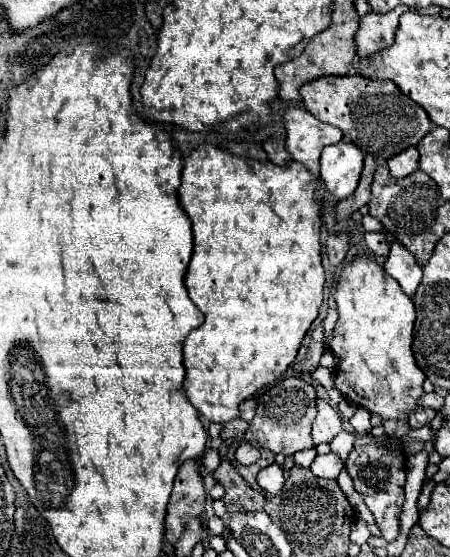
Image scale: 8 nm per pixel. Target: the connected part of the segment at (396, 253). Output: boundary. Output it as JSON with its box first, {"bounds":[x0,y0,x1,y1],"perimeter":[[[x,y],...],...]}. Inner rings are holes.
{"bounds":[383,242,421,296],"perimeter":[[[399,242],[391,244],[391,252],[383,264],[385,272],[391,274],[403,288],[407,296],[413,296],[419,282],[421,282],[421,266],[417,264],[415,256]]]}

